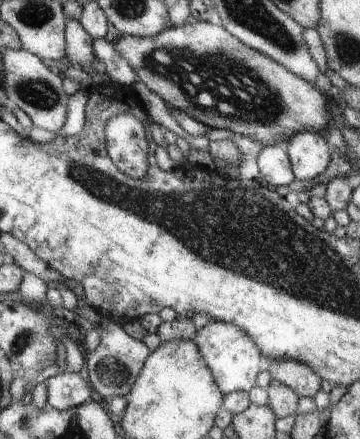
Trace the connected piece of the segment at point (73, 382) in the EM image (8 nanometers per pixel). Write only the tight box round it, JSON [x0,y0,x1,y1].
[45,368,92,412]

